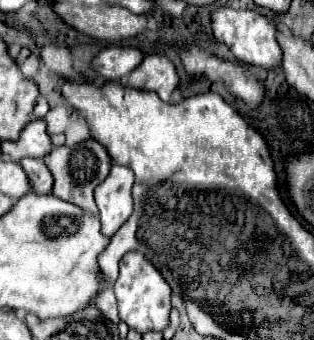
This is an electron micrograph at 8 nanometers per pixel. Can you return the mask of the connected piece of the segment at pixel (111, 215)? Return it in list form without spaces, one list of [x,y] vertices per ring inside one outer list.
[[[111,164],[111,172],[103,184],[97,186],[95,202],[101,218],[101,232],[111,237],[127,221],[133,212],[131,186],[135,182],[133,172],[127,166]]]

